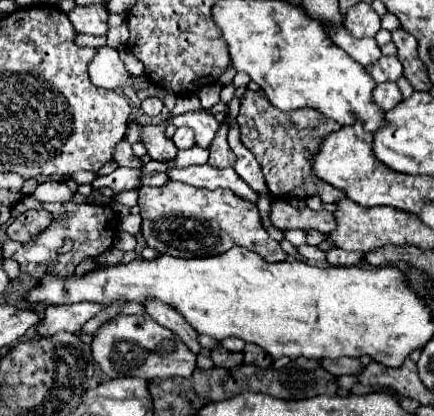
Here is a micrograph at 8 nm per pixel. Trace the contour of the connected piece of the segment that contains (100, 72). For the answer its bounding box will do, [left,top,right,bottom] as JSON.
[88,46,150,88]

